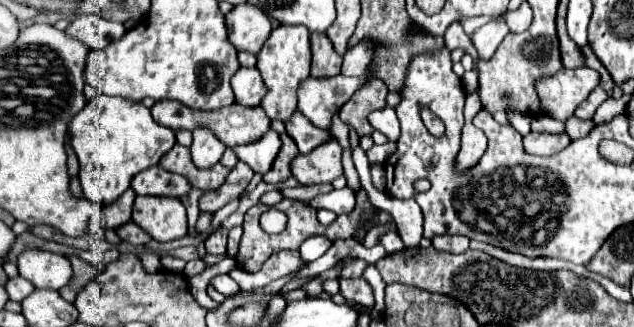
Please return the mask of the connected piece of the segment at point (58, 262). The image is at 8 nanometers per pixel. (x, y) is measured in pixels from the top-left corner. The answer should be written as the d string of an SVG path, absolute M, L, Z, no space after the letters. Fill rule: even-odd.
M31 249L17 257L19 275L39 289L61 289L71 279L71 263L65 255Z

